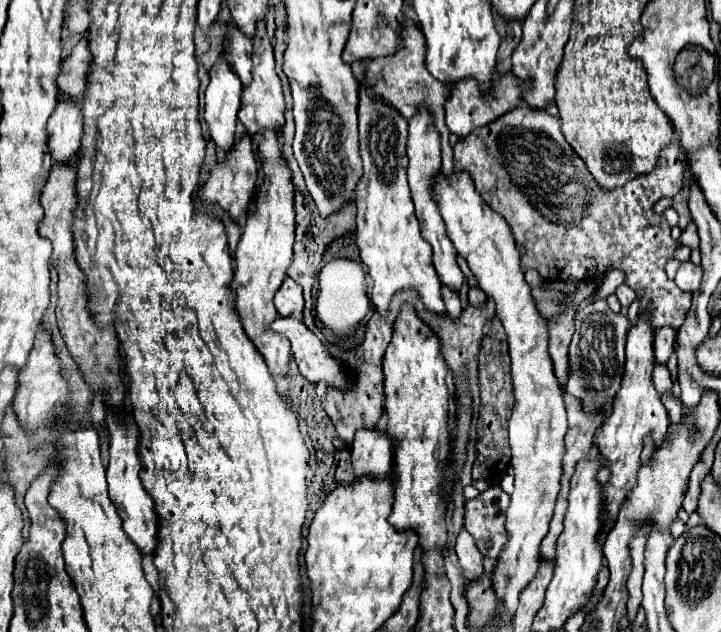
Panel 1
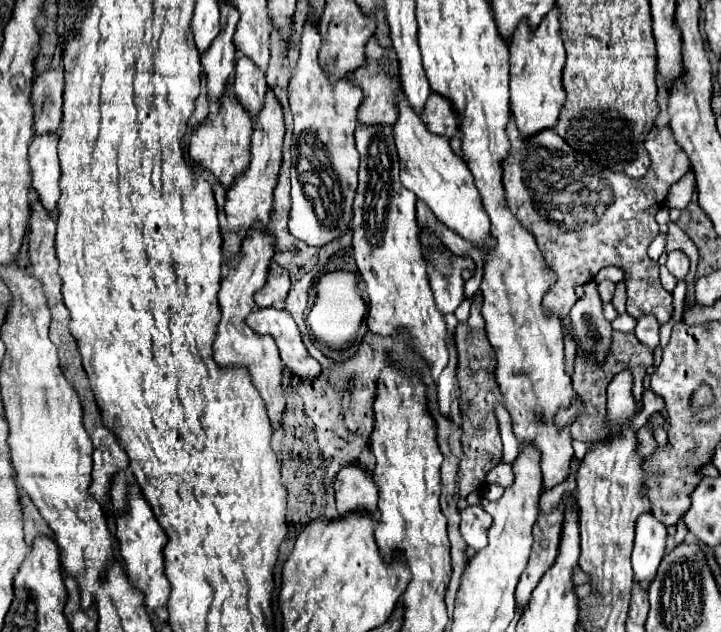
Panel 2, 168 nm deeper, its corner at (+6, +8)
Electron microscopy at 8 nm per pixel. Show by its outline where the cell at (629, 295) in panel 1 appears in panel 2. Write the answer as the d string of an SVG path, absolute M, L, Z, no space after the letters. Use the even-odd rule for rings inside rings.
M601 280L599 286L597 286L597 290L599 290L599 298L601 298L603 302L611 302L611 298L613 298L613 290L615 290L615 284L613 284L611 280Z

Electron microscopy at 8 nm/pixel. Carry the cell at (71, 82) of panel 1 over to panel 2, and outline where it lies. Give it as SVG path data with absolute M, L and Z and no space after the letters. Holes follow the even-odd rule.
M63 70L45 72L35 78L33 92L33 132L47 134L57 132L61 124L61 104L63 104Z

